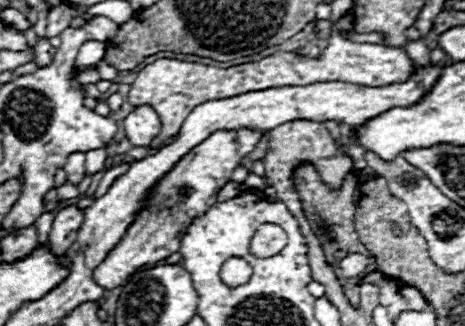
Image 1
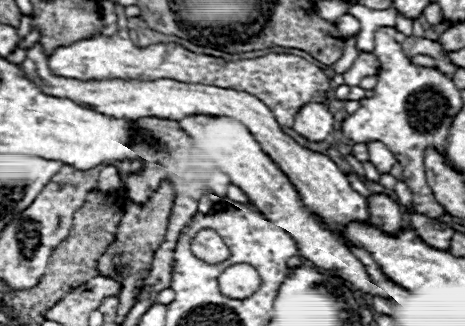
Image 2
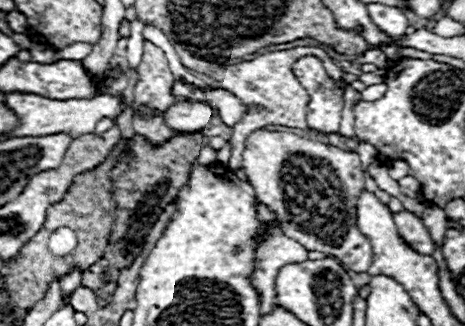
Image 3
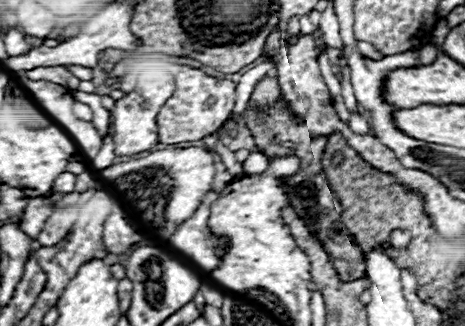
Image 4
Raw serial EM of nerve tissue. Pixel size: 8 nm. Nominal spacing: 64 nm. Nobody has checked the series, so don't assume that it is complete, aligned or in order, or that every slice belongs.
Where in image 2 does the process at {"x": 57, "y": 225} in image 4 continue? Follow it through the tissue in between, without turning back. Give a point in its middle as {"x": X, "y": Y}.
{"x": 384, "y": 212}

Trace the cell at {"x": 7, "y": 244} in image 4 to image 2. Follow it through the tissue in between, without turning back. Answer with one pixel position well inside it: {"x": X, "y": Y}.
{"x": 438, "y": 236}

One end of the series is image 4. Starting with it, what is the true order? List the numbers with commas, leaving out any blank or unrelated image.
4, 3, 1, 2

